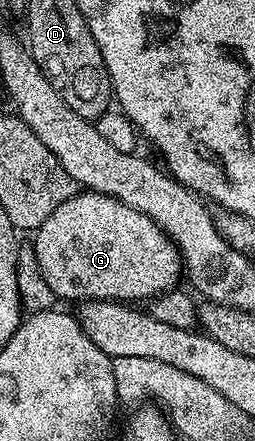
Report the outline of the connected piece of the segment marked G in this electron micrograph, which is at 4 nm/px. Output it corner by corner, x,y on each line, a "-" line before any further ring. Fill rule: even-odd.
82,190
74,193
70,199
64,199
55,213
43,221
31,239
39,268
56,298
77,299
76,301
96,301
112,299
114,301
152,301
165,292
174,290
183,279
181,252
173,240
158,223
147,217
139,209
131,209
123,201
109,195
100,195
98,191

